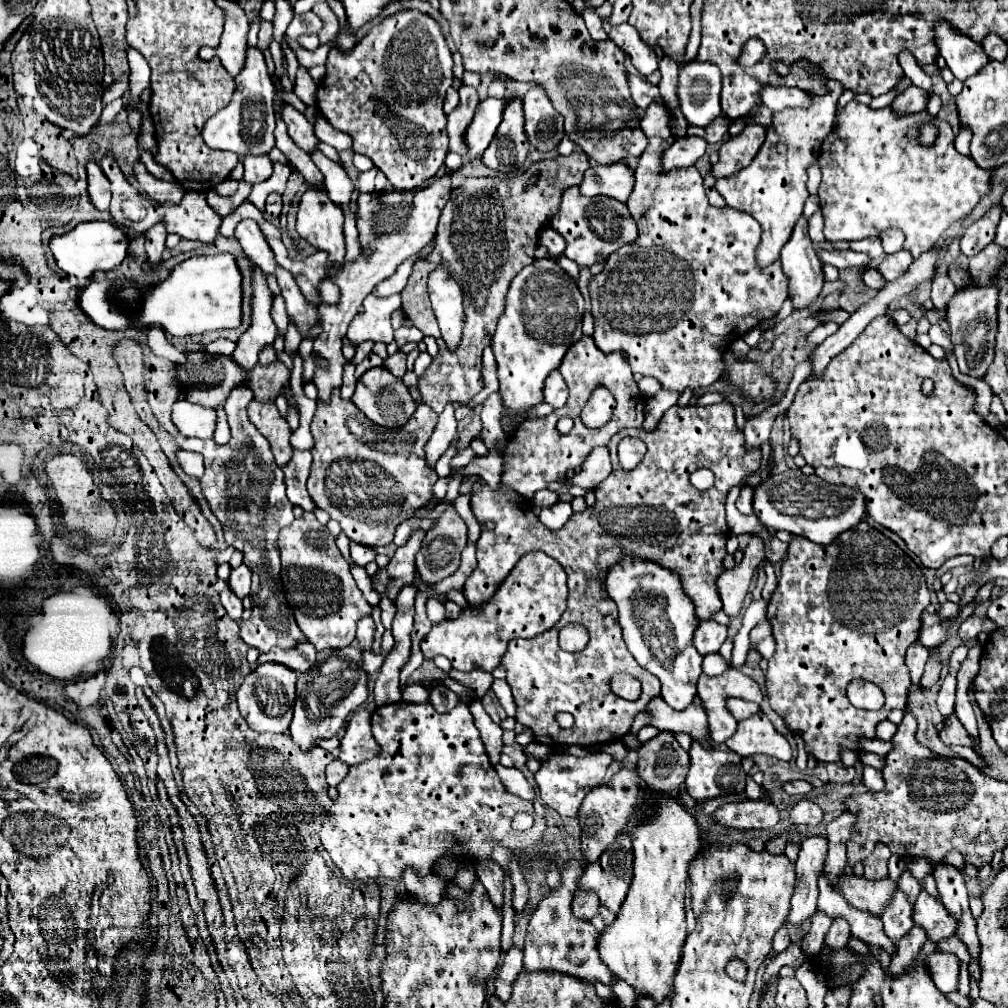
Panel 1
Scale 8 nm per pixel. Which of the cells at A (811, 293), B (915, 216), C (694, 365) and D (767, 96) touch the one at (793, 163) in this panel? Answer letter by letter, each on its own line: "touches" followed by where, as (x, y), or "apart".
A: touches (790, 236)
B: touches (821, 145)
C: touches (760, 234)
D: touches (795, 106)

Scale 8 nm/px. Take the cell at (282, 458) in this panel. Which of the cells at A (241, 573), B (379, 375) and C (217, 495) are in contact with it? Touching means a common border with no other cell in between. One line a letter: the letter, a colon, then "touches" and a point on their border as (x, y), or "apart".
A: apart
B: apart
C: touches (262, 434)

